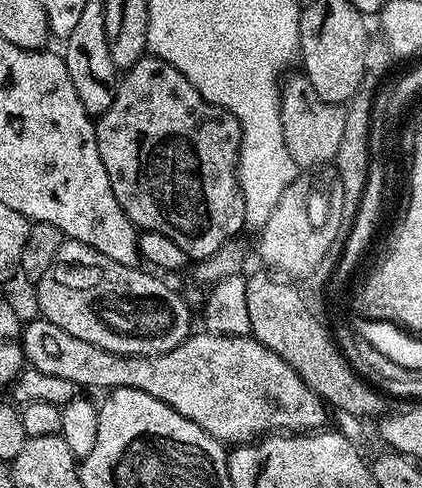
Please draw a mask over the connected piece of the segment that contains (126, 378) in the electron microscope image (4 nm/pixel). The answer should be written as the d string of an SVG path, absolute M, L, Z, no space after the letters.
M35 317L22 328L22 358L40 373L72 381L78 389L140 389L226 445L245 445L271 433L309 433L327 426L327 404L288 361L276 357L259 339L249 334L203 334L191 334L168 353L117 355L64 333L52 321Z

